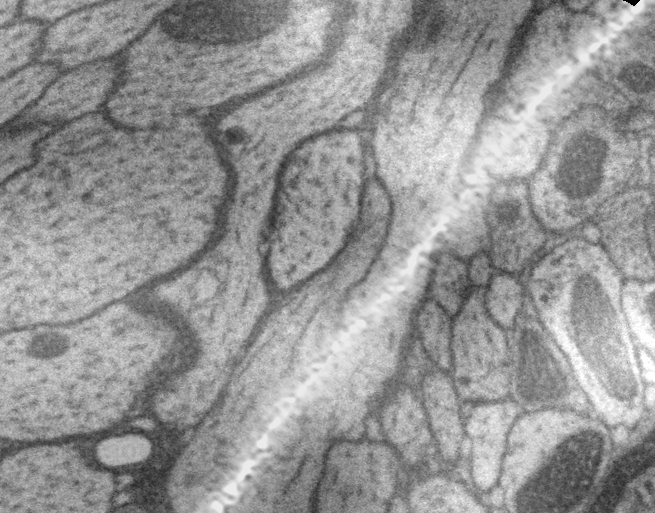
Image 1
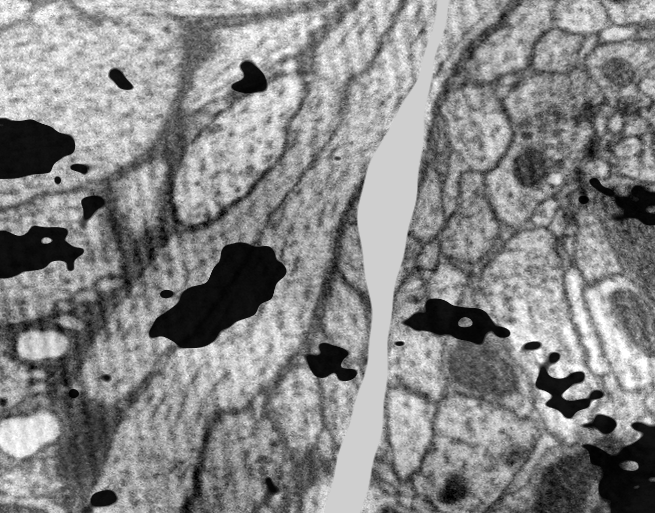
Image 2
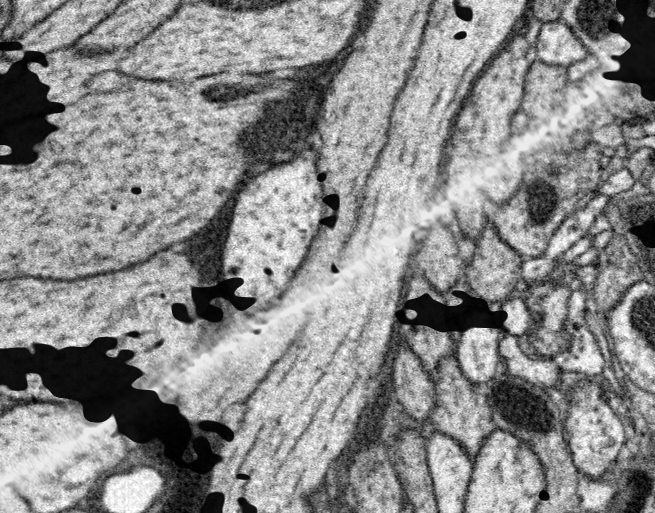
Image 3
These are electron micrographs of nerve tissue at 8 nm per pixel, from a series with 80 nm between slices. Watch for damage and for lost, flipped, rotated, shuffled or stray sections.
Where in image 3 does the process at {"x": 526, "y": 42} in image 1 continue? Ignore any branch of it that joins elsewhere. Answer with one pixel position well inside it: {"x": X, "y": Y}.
{"x": 486, "y": 117}

